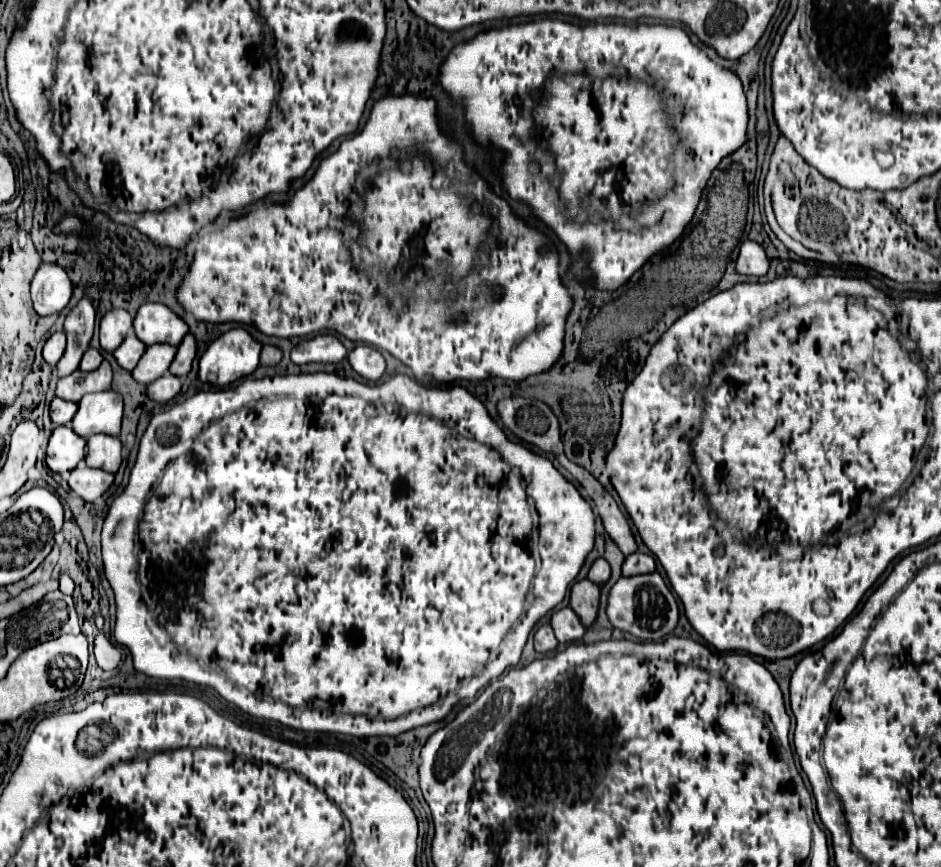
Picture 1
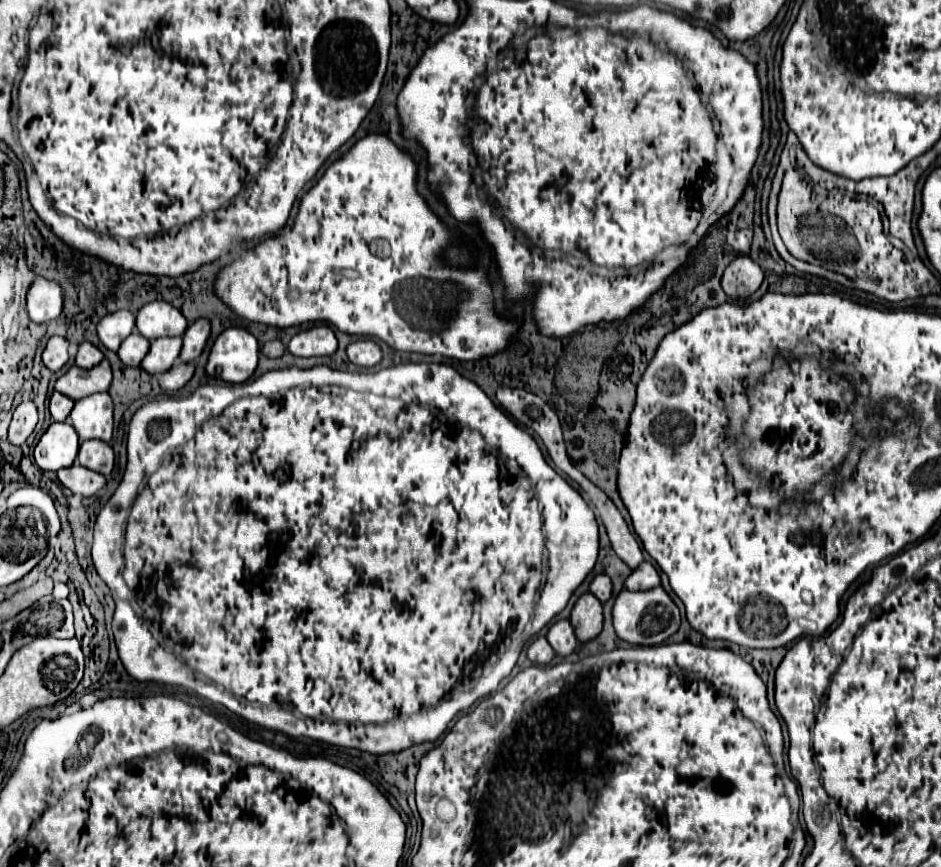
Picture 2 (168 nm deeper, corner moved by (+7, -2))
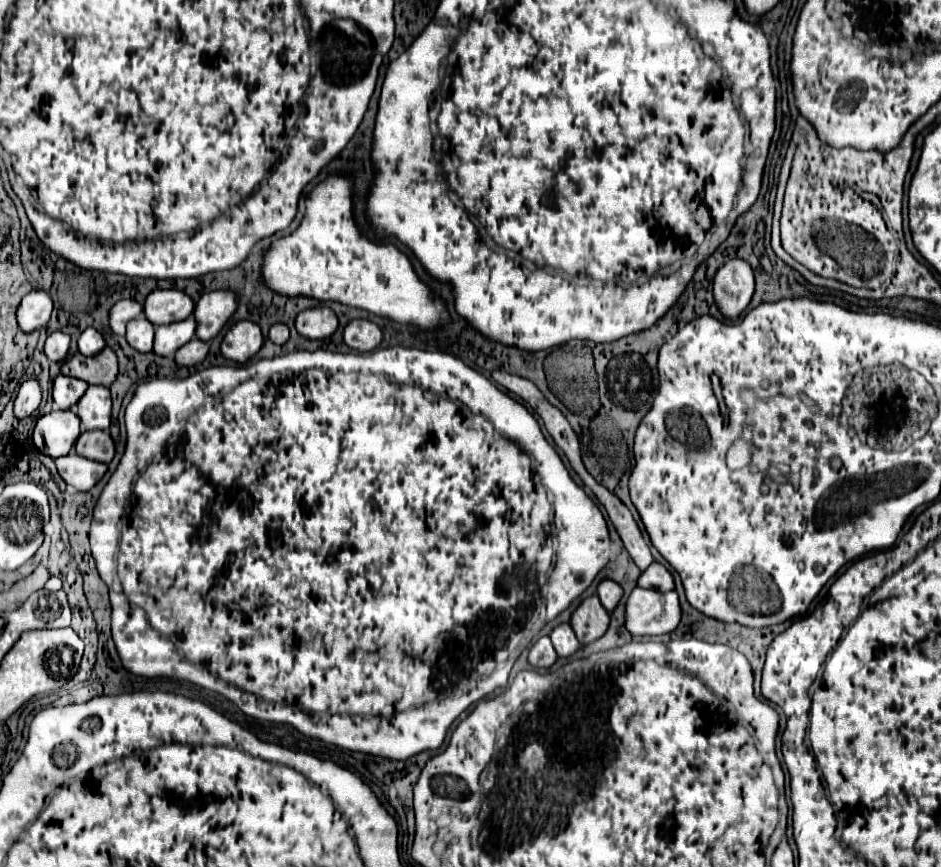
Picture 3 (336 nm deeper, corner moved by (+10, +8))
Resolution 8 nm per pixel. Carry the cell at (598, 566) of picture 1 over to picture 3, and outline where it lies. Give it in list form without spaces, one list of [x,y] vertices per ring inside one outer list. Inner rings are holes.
[[[602,580],[600,586],[598,586],[598,596],[600,596],[602,606],[608,612],[612,612],[618,606],[620,598],[622,598],[622,588],[616,582],[612,582],[612,580]]]

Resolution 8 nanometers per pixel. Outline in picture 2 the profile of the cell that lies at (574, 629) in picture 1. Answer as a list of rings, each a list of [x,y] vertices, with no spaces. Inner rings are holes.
[[[569,620],[555,622],[547,632],[547,640],[559,656],[569,656],[577,646],[577,638]]]

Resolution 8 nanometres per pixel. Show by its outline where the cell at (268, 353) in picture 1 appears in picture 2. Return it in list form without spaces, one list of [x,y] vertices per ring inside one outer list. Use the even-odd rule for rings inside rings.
[[[273,340],[273,342],[267,342],[267,344],[261,348],[261,352],[263,352],[267,358],[279,358],[279,356],[283,356],[285,346],[283,346],[279,340]]]

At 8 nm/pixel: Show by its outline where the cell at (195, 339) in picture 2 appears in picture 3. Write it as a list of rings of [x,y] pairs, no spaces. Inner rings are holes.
[[[214,290],[202,294],[196,304],[194,318],[198,322],[196,338],[212,340],[238,308],[238,294],[232,290]]]

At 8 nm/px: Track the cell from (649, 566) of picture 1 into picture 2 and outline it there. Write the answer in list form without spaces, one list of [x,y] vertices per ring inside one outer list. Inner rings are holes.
[[[643,562],[641,566],[637,566],[625,580],[625,588],[629,590],[649,590],[659,584],[661,584],[659,572],[649,562]]]

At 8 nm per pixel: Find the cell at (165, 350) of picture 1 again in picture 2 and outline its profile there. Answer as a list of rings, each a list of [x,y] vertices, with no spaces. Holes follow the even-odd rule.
[[[157,338],[151,342],[151,350],[143,358],[139,368],[151,376],[161,376],[175,364],[179,350],[181,350],[181,338]]]

